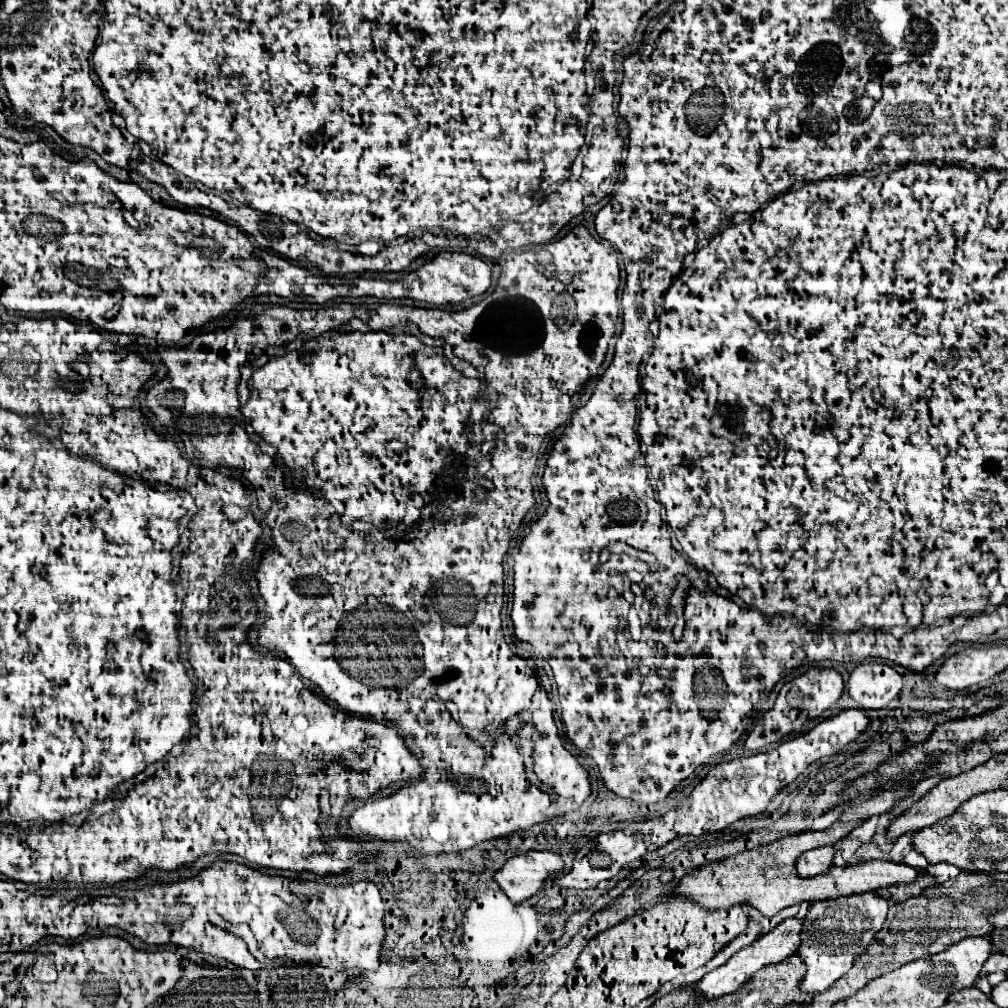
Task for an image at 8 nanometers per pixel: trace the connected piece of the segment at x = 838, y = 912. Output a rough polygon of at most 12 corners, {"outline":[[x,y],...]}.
{"outline":[[876,892],[814,902],[806,992],[836,982],[888,914]]}

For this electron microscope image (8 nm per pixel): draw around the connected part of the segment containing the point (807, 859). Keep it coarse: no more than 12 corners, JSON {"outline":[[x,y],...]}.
{"outline":[[834,846],[814,848],[798,858],[804,878],[824,874],[834,860]]}

